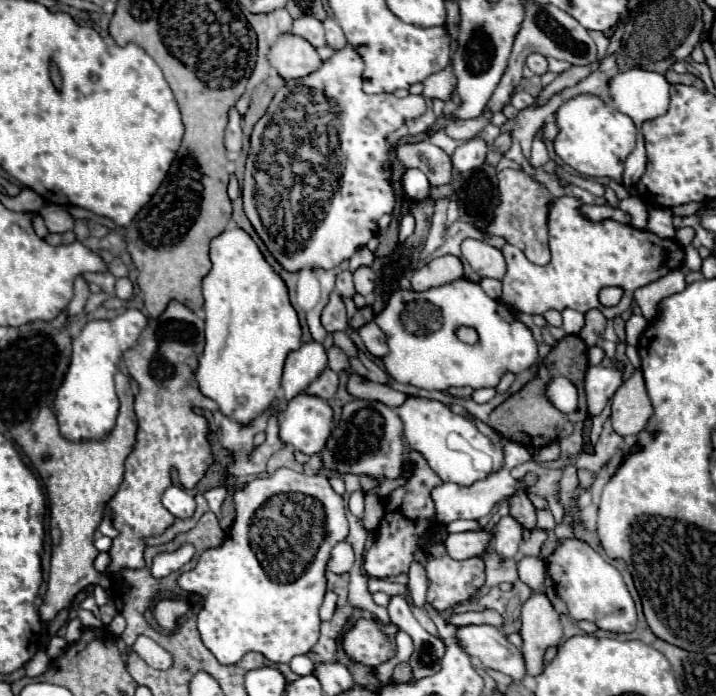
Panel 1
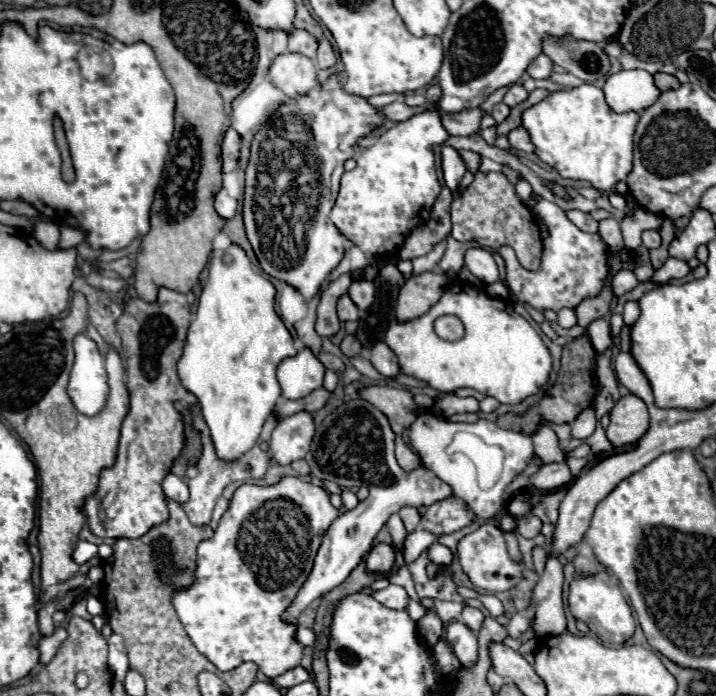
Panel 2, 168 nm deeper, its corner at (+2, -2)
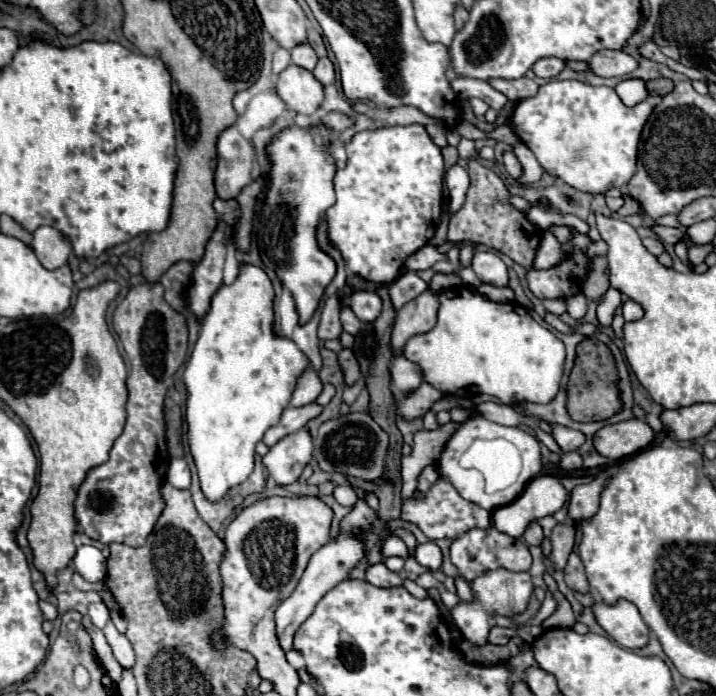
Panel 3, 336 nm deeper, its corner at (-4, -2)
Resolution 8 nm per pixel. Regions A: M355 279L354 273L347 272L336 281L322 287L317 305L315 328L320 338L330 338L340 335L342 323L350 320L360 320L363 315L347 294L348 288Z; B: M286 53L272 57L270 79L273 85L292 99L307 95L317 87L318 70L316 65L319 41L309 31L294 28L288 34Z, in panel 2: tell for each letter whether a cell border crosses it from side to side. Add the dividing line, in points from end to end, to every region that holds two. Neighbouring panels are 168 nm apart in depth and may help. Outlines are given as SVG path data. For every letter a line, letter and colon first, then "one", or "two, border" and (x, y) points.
A: two, border (346, 294), (343, 294), (336, 302), (337, 317), (342, 322)
B: two, border (287, 52), (300, 52), (314, 60)

